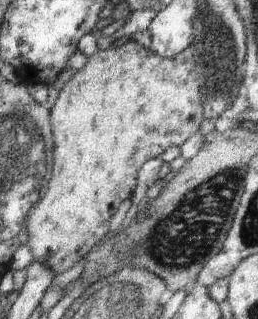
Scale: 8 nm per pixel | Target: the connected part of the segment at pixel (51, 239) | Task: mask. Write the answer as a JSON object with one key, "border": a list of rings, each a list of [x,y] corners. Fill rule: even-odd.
{"border":[[[130,39],[127,44],[121,44],[121,46],[113,46],[113,48],[110,46],[107,50],[99,50],[88,58],[83,68],[73,74],[73,78],[59,92],[59,98],[51,107],[48,107],[55,143],[51,181],[48,183],[47,192],[45,192],[43,199],[29,212],[25,222],[26,230],[28,231],[28,242],[26,244],[31,248],[34,257],[33,261],[44,263],[55,274],[58,272],[64,273],[78,261],[86,258],[87,254],[102,242],[101,239],[109,232],[111,218],[121,208],[120,204],[127,198],[132,199],[141,166],[150,159],[161,157],[165,150],[171,146],[181,147],[193,134],[200,131],[201,123],[205,118],[202,110],[203,76],[199,51],[195,51],[192,46],[189,46],[178,56],[163,59],[154,53],[153,50],[145,49],[133,39]]]}

